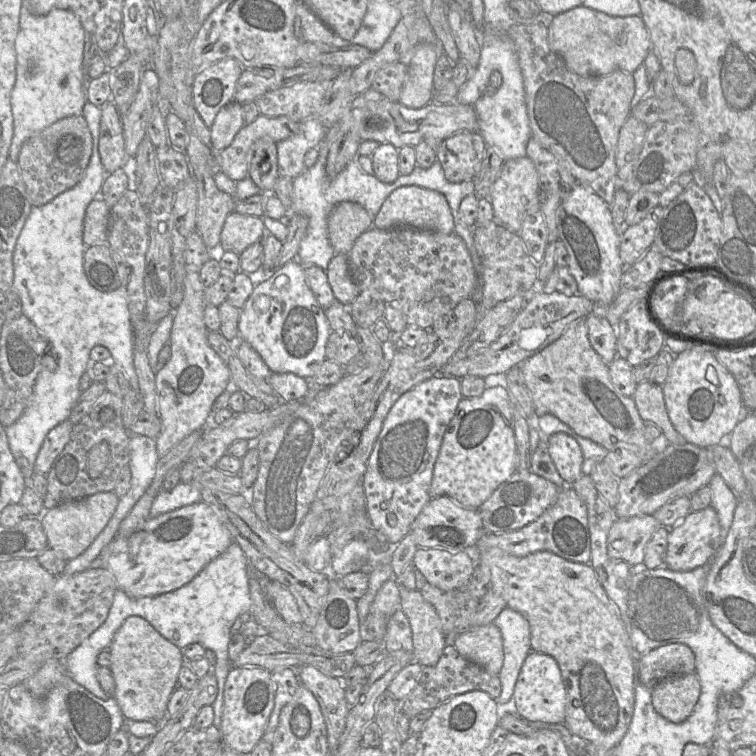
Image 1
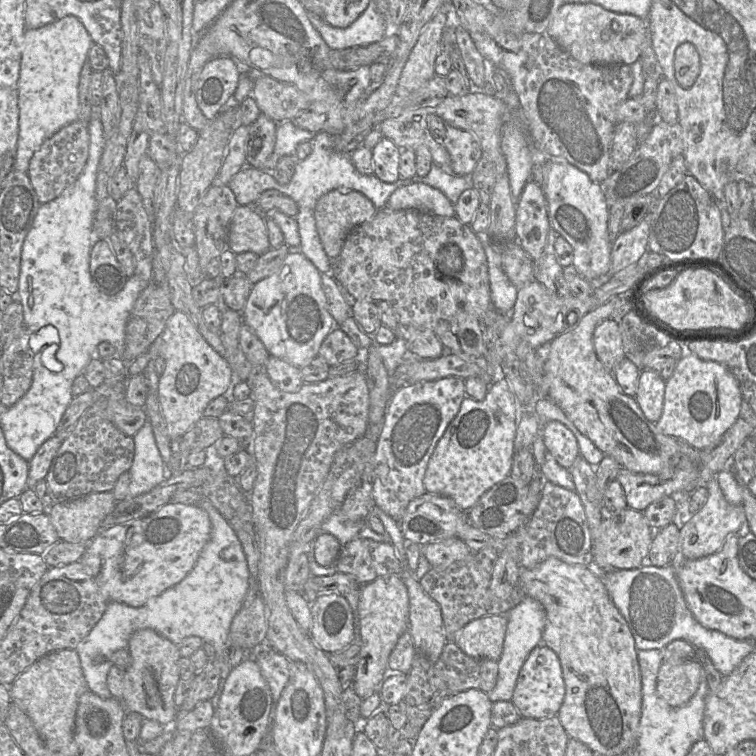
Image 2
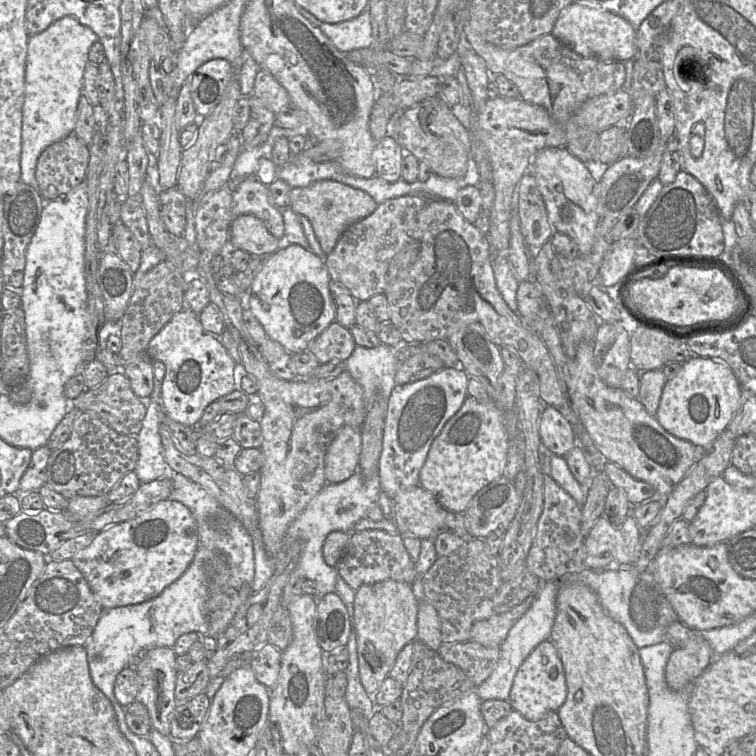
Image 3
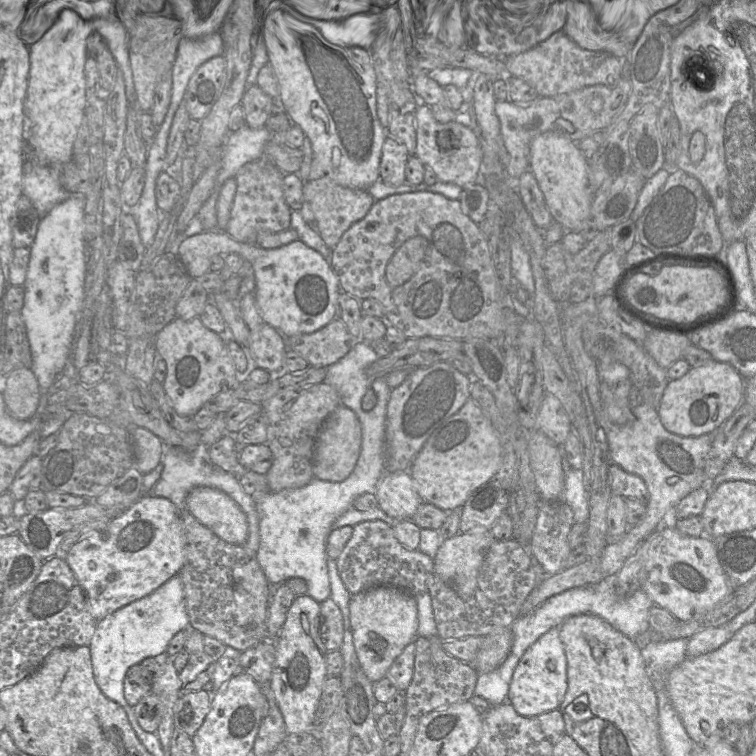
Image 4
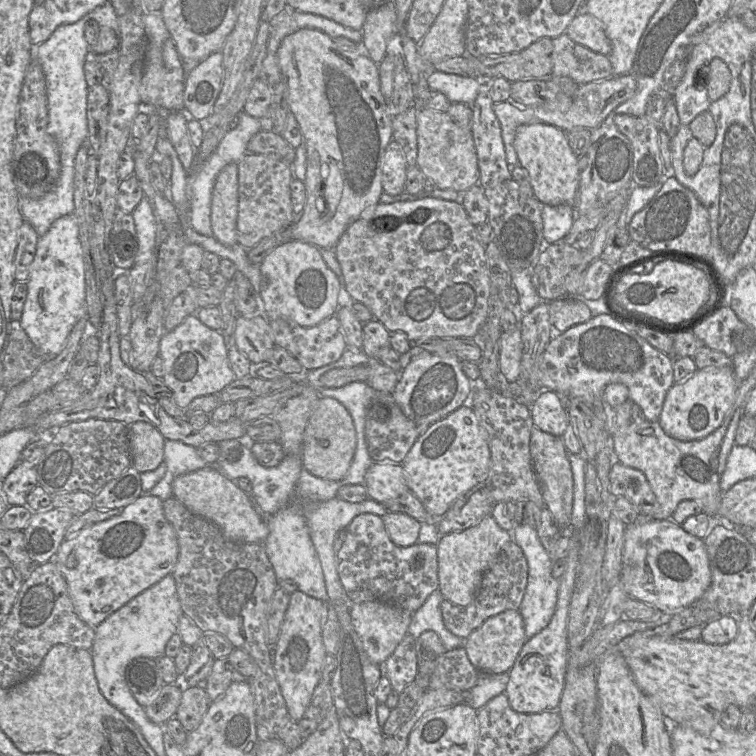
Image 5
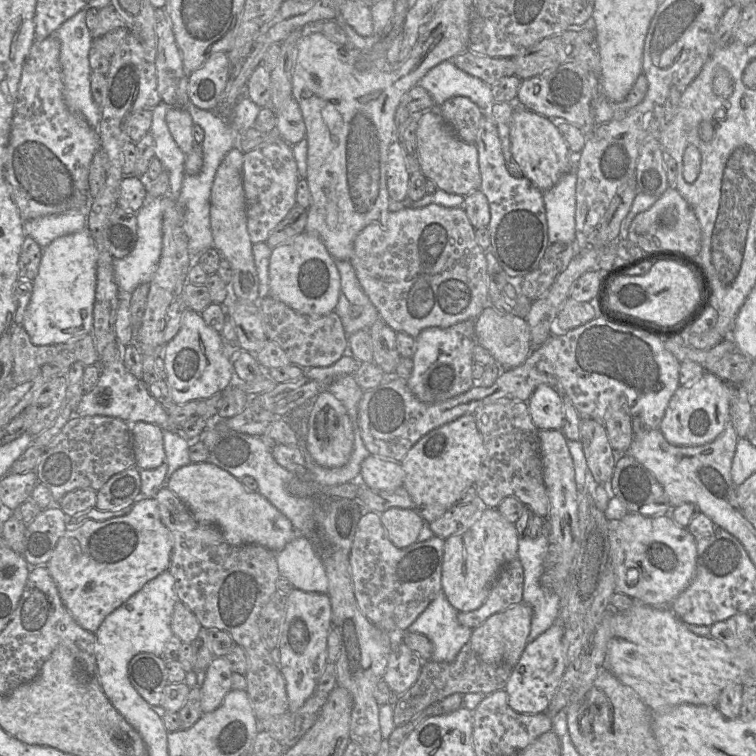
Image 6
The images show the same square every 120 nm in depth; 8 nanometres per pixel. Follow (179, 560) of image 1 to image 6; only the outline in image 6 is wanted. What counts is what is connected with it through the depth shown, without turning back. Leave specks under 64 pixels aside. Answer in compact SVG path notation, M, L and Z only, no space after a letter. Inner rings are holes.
M140 496L124 516L102 521L88 519L74 530L66 530L60 537L46 567L53 578L60 597L75 621L85 630L95 633L105 617L147 582L169 569L172 536L161 521L155 498Z

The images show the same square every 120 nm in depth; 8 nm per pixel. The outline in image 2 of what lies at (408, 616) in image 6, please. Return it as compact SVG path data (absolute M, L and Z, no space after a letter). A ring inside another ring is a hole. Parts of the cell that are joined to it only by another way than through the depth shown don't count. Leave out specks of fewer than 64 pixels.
M356 537L341 549L336 562L338 572L350 574L359 585L387 575L401 576L401 563L391 543Z

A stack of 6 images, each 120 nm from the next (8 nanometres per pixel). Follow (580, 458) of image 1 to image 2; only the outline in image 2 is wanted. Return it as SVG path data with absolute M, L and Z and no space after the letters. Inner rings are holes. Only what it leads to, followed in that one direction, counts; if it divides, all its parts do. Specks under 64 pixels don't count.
M553 420L543 425L539 435L558 464L569 470L580 456L577 439L571 430L561 422Z

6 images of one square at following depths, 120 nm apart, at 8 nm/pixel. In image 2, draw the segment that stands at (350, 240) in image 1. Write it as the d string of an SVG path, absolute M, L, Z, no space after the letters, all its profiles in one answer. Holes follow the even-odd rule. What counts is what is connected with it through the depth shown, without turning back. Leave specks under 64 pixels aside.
M334 190L323 195L316 203L314 217L316 229L326 255L336 260L343 248L345 239L356 226L371 220L377 208L363 194L352 190Z

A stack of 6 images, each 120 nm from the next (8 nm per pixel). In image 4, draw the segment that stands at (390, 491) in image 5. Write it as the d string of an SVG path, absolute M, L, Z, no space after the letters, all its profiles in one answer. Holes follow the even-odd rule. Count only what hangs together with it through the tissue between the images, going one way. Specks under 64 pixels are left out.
M409 471L385 472L375 496L381 510L398 520L411 519L423 502Z

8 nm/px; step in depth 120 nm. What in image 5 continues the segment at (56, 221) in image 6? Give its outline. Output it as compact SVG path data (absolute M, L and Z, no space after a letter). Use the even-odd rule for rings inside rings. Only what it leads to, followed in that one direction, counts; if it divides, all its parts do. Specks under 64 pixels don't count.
M56 182L50 192L38 199L19 197L18 207L23 221L30 223L41 237L57 219L74 213L74 183Z

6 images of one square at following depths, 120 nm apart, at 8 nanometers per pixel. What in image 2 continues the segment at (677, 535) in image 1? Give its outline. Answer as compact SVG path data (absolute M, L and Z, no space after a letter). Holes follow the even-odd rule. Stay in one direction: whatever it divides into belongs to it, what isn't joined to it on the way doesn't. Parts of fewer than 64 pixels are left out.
M714 474L706 484L708 490L706 503L680 529L681 552L686 560L700 559L719 551L729 535L738 534L742 537L749 533L743 506L727 502L717 481L717 474Z

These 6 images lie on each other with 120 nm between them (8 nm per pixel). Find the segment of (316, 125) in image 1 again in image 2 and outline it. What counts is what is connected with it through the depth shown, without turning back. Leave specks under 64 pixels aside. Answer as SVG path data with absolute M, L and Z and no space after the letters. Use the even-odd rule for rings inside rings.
M292 121L277 123L274 153L269 163L265 163L263 171L272 172L283 156L295 156L296 148L301 142L310 142L316 133L297 127Z

